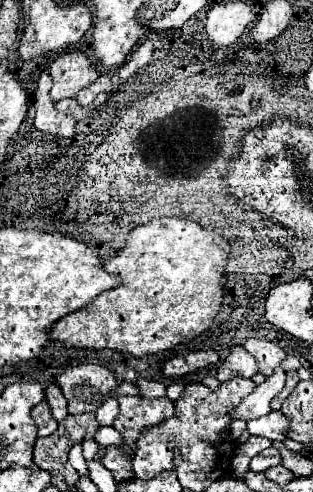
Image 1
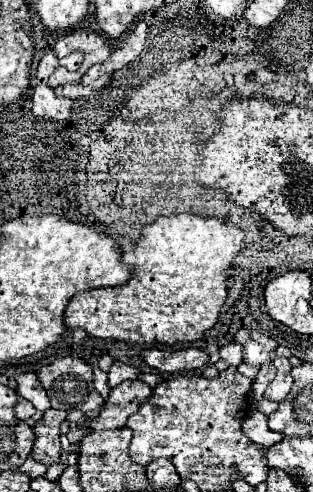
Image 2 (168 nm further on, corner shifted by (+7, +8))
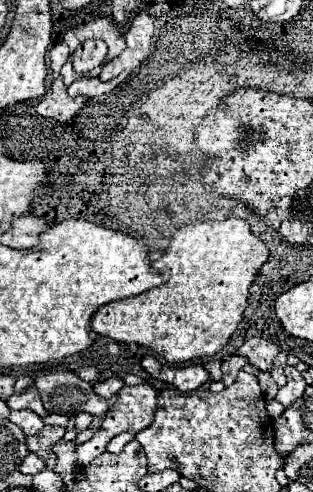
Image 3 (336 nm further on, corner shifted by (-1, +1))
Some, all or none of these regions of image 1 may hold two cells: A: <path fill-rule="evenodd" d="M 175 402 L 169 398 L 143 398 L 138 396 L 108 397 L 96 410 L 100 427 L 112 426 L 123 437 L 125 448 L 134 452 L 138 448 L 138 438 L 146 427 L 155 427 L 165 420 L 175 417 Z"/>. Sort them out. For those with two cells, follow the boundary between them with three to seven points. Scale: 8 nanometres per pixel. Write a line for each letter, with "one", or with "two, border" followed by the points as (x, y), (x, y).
A: two, border (117, 397), (119, 411), (112, 425)

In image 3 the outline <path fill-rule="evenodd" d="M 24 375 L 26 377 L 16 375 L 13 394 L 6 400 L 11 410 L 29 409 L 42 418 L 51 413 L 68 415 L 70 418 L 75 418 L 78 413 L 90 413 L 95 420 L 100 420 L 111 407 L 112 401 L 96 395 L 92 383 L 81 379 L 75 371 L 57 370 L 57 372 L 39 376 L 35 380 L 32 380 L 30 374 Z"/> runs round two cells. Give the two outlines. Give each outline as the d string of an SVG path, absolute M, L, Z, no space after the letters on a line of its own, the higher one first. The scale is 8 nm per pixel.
M57 370L35 379L45 410L75 418L78 413L90 413L100 420L108 413L112 401L100 398L90 381L76 375L75 371Z
M19 374L16 375L13 394L11 397L8 397L6 404L11 410L29 409L42 418L50 415L51 413L44 408L44 403L35 385L35 380L32 380L30 374L24 375L26 377L21 377Z

